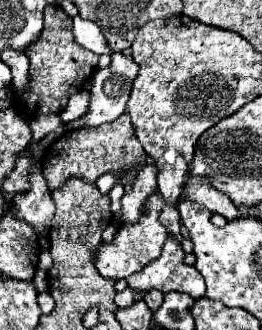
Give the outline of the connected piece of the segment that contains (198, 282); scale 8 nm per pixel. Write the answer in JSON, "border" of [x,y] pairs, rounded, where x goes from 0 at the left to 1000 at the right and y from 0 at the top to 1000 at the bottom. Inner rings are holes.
{"border":[[[653,718],[630,730],[615,779],[546,809],[531,827],[485,839],[485,852],[500,876],[531,882],[515,912],[538,906],[538,888],[561,888],[576,876],[607,876],[622,888],[698,882],[721,888],[737,906],[782,894],[782,852],[767,827],[737,803],[706,797],[691,736]]]}

